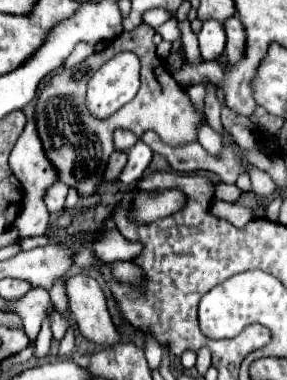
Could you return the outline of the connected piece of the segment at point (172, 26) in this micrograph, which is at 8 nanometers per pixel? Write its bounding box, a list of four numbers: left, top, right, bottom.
[157,18,181,42]

